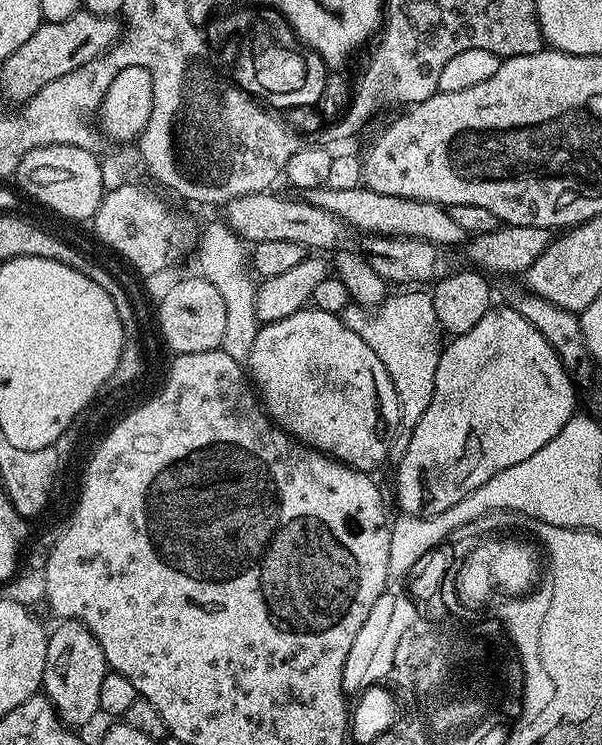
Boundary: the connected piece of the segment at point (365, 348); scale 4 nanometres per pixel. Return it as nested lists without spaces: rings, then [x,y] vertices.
[[[305,306],[290,314],[290,318],[263,325],[254,338],[252,351],[247,353],[246,364],[263,407],[289,436],[359,472],[375,473],[375,468],[385,463],[388,445],[380,437],[380,396],[376,393],[376,380],[387,381],[388,374],[369,341],[346,326],[340,316]]]

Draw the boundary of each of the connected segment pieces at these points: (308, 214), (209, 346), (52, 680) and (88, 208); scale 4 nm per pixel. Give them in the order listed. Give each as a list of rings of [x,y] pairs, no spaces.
[[[267,191],[246,194],[242,198],[234,198],[228,204],[223,205],[222,212],[224,212],[224,215],[222,215],[222,220],[242,241],[249,242],[249,240],[252,240],[253,245],[258,245],[262,242],[298,242],[305,250],[320,250],[316,248],[332,248],[331,250],[336,250],[343,245],[340,243],[344,240],[346,226],[334,214],[330,214],[313,204],[307,204],[302,198],[287,200],[284,196],[272,195],[271,191]]]
[[[193,274],[189,280],[180,280],[160,300],[160,326],[158,332],[166,348],[172,354],[198,354],[199,352],[215,352],[220,348],[222,334],[226,334],[226,305],[222,303],[225,293],[214,290],[210,282],[199,274]]]
[[[60,620],[57,625],[48,632],[42,692],[65,725],[88,724],[100,712],[98,693],[102,690],[102,678],[110,671],[106,654],[102,654],[98,638],[82,621]]]
[[[47,144],[30,150],[16,167],[14,180],[28,196],[45,204],[52,212],[68,220],[91,221],[98,210],[106,191],[102,182],[101,161],[96,160],[95,151],[69,144]]]

